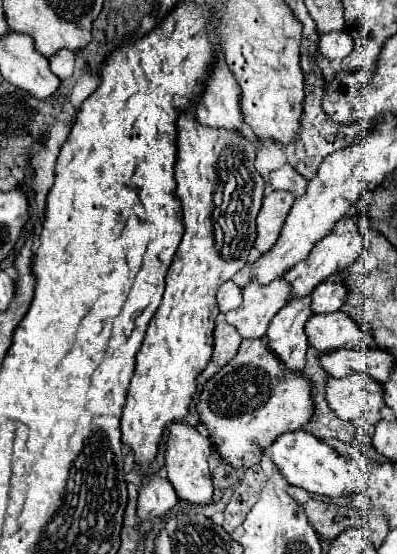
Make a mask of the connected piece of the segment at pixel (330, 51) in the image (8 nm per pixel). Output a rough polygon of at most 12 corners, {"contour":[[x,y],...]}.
{"contour":[[327,32],[319,38],[319,54],[343,60],[353,50],[345,32]]}

